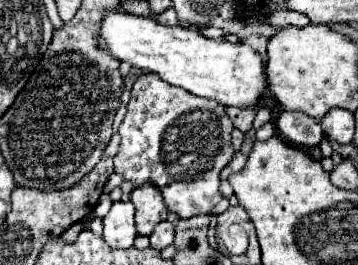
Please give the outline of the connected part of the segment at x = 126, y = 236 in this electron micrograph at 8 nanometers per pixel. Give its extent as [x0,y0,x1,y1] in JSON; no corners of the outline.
[104,201,136,247]

